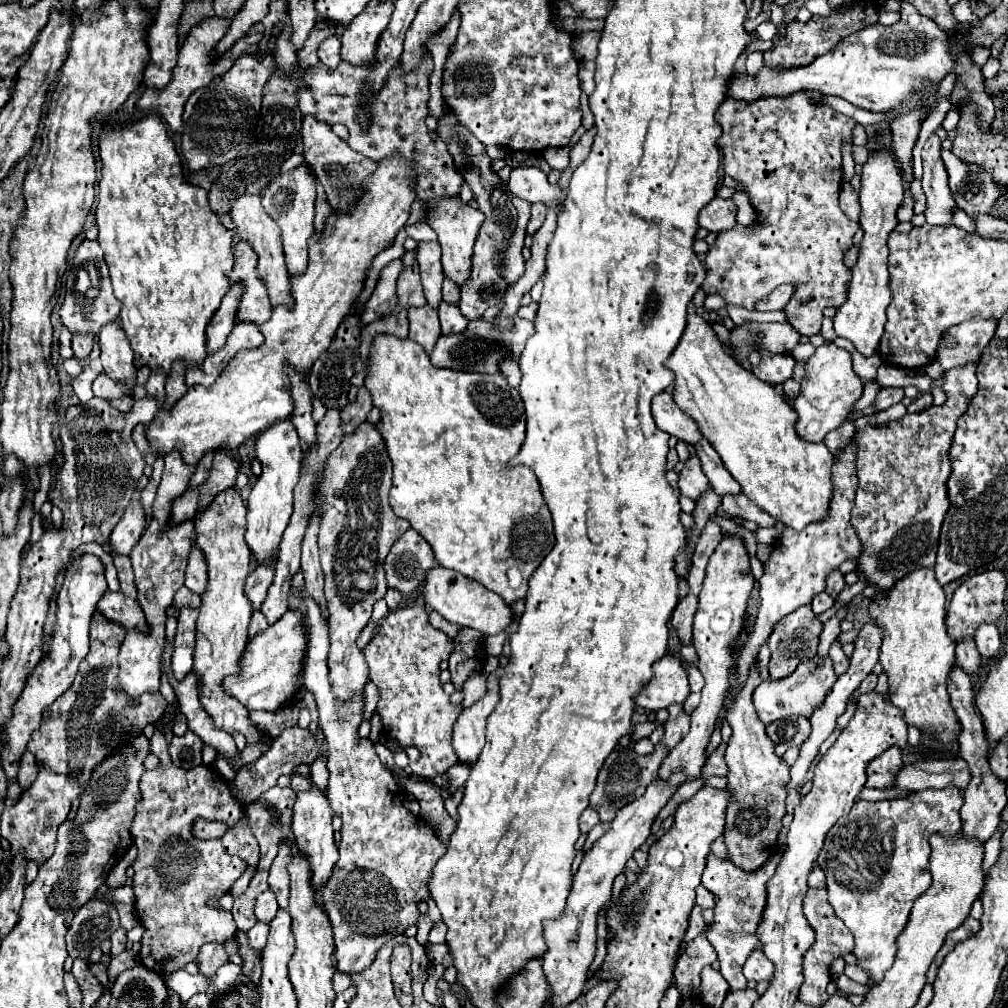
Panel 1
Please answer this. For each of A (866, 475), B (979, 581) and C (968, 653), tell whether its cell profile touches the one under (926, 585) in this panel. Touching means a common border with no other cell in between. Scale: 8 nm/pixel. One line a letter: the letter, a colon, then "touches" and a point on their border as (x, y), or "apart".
A: touches (905, 574)
B: touches (946, 627)
C: touches (954, 652)

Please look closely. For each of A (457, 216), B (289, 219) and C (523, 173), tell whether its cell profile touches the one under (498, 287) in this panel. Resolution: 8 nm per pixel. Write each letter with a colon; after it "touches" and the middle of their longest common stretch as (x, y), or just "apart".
A: touches (473, 245)
B: apart
C: touches (510, 190)

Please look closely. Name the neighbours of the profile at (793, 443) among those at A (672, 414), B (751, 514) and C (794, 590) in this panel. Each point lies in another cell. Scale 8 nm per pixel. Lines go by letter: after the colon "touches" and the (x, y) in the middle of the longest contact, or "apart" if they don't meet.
A: touches (688, 415)
B: touches (758, 506)
C: touches (828, 506)

